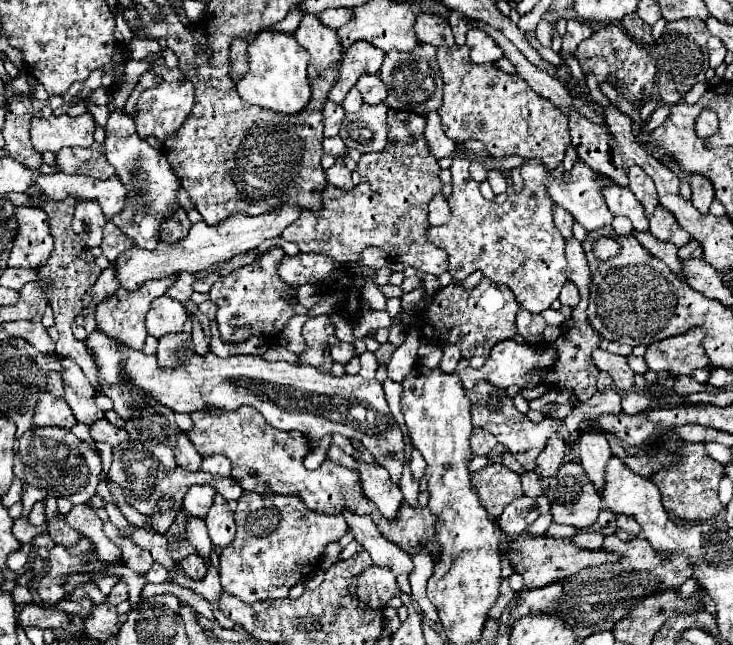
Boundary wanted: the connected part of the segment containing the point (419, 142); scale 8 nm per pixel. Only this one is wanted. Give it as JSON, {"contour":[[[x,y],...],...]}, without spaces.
{"contour":[[[388,108],[388,138],[390,142],[382,152],[364,154],[358,162],[358,174],[360,184],[352,192],[344,192],[327,183],[323,190],[322,202],[324,210],[322,214],[314,216],[308,210],[302,210],[300,218],[292,222],[284,232],[282,238],[288,242],[294,242],[302,252],[316,252],[326,254],[328,258],[334,258],[334,262],[348,264],[358,260],[360,252],[368,246],[382,248],[394,262],[402,262],[404,266],[412,266],[418,272],[430,272],[434,276],[440,276],[448,270],[448,254],[434,244],[426,240],[426,228],[428,228],[428,200],[440,192],[442,182],[438,178],[438,160],[430,154],[430,148],[426,146],[424,138],[424,126],[426,118],[420,114],[408,114],[402,110]]]}

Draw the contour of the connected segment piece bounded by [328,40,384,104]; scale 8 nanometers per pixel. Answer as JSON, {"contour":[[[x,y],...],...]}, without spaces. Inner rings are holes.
{"contour":[[[354,42],[342,58],[342,66],[340,66],[340,78],[334,82],[328,100],[342,104],[344,96],[348,94],[348,90],[358,82],[358,78],[366,72],[378,74],[380,66],[384,62],[384,52],[378,50],[376,46],[372,46],[370,42]]]}

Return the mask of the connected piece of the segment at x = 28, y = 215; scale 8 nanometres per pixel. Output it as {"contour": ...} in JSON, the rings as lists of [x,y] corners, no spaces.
{"contour":[[[16,206],[14,216],[18,218],[18,234],[14,238],[8,266],[34,268],[44,264],[52,252],[52,236],[46,214],[38,208]]]}

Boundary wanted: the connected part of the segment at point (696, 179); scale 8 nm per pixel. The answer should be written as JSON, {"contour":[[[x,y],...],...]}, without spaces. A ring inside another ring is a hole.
{"contour":[[[690,174],[690,186],[692,186],[692,204],[698,208],[698,212],[706,214],[710,210],[710,204],[714,200],[714,188],[710,182],[706,182],[700,174]]]}

